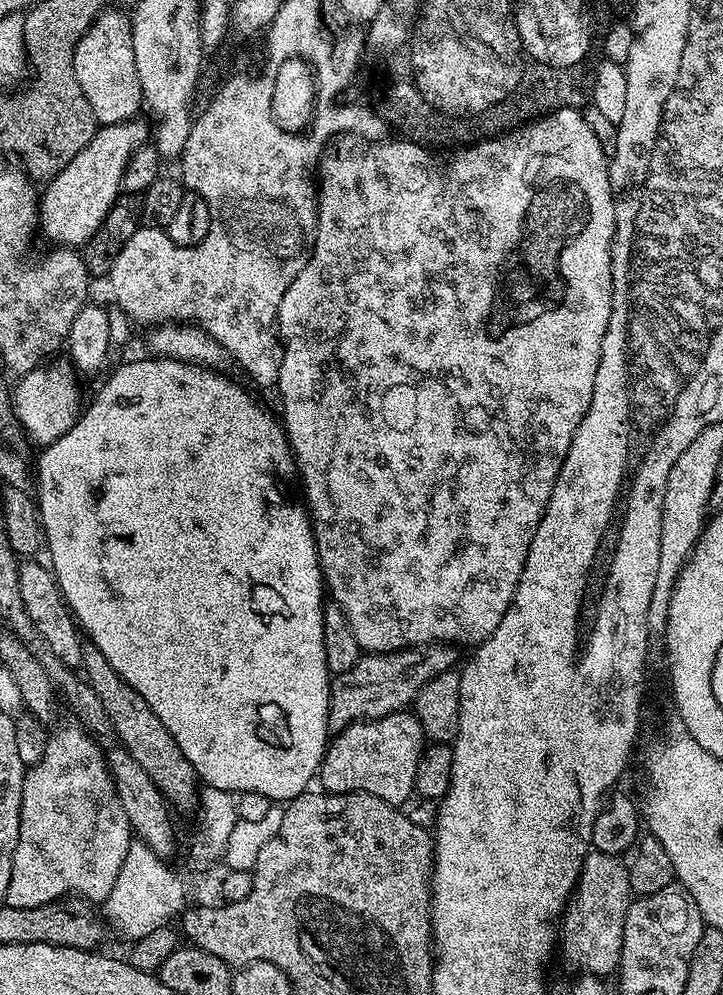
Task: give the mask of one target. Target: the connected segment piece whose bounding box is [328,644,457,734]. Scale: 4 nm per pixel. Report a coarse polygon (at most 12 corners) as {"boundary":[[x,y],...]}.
{"boundary":[[457,649],[361,655],[328,689],[328,731],[405,711]]}

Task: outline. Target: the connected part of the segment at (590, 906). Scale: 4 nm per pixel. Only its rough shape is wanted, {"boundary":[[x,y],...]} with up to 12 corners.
{"boundary":[[589,851],[562,917],[580,974],[620,967],[628,864]]}

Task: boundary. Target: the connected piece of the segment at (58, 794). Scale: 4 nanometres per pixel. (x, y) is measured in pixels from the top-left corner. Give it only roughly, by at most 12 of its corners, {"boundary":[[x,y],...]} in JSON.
{"boundary":[[79,723],[24,773],[7,907],[107,900],[134,843]]}

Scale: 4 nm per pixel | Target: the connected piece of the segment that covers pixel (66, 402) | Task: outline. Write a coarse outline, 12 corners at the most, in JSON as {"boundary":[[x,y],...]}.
{"boundary":[[71,363],[23,373],[11,389],[20,427],[53,444],[80,418]]}

